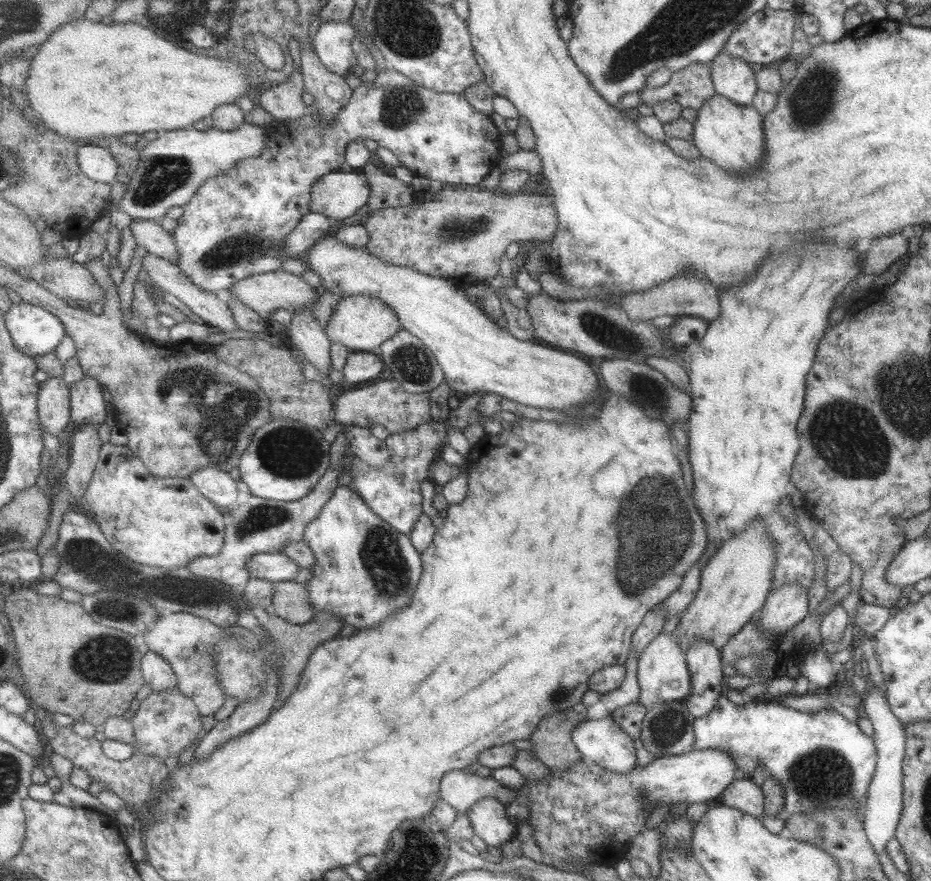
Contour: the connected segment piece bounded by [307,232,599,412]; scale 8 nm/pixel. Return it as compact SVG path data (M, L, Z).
M332 232L327 234L323 239L319 240L313 248L309 250L307 256L307 264L309 263L310 269L314 272L318 273L318 276L321 280L321 288L324 291L334 292L334 294L341 294L343 297L347 296L357 296L357 295L365 295L365 296L377 296L379 297L385 304L388 304L395 312L395 315L399 317L401 320L401 325L403 325L404 330L408 330L411 334L418 336L434 353L438 358L442 369L444 370L446 376L446 383L450 384L455 391L461 393L471 394L475 392L481 391L482 393L495 393L504 396L505 398L509 398L509 400L527 405L534 406L537 408L549 408L549 410L561 410L561 412L565 412L565 410L569 410L571 406L581 406L581 404L585 404L585 402L591 402L597 393L597 376L595 376L595 372L591 370L587 362L581 360L581 358L577 358L571 352L565 352L565 350L561 350L559 348L554 348L553 346L547 347L542 346L541 344L536 344L530 341L525 341L513 336L507 328L499 326L493 321L487 313L485 313L479 306L475 306L469 298L467 298L467 294L465 294L464 287L460 287L456 285L454 282L447 280L446 278L434 277L430 274L422 273L421 271L415 270L414 268L408 266L399 266L388 264L385 260L381 260L381 258L377 258L377 256L373 256L371 252L367 248L355 248L351 247L347 244L344 244L341 240L338 240L335 233Z

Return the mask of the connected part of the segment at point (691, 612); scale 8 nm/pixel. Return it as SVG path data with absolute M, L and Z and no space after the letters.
M760 517L754 518L738 536L717 546L715 554L701 569L700 583L672 632L681 650L686 650L698 638L711 642L722 634L735 634L763 606L765 597L771 592L772 562L775 560L774 546L768 537Z

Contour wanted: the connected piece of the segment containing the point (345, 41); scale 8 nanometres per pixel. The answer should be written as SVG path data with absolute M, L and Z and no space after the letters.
M326 21L312 37L313 46L323 64L335 74L347 76L359 65L352 47L353 41L357 38L357 29L350 21Z

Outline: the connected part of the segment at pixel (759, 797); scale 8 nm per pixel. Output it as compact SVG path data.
M733 779L721 792L723 805L760 818L763 810L763 792L751 779Z

